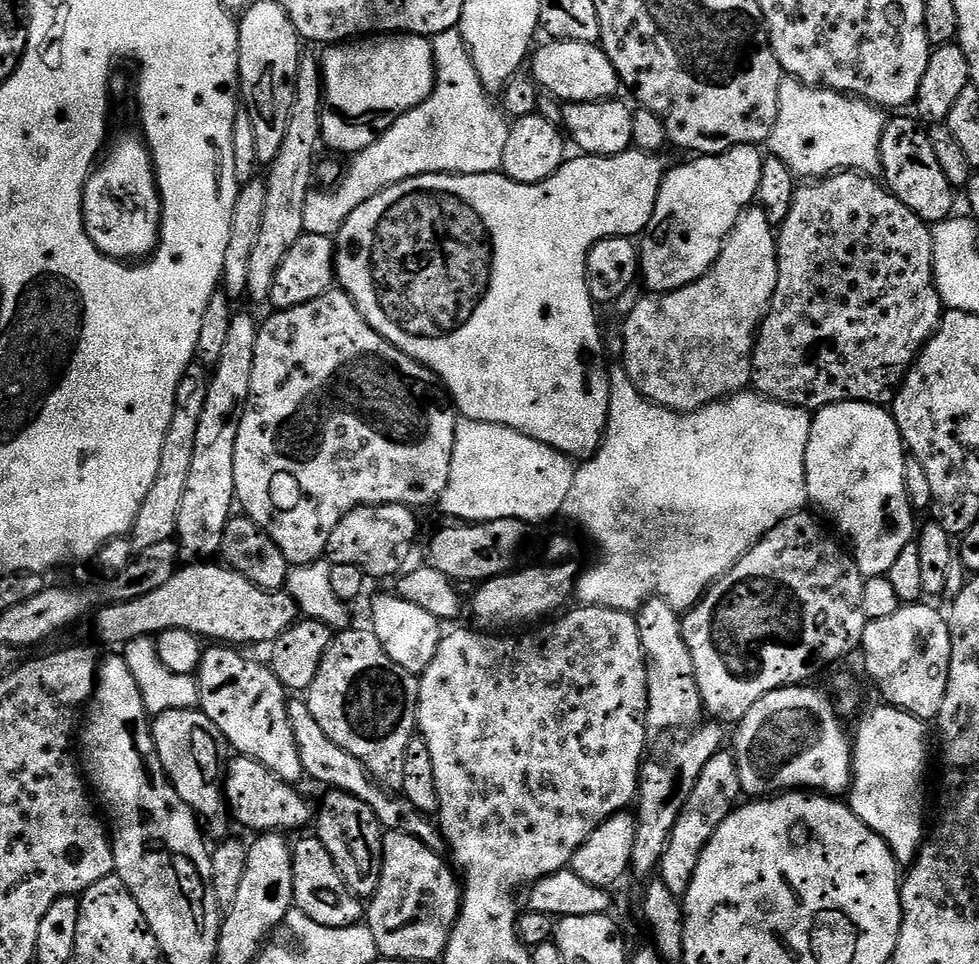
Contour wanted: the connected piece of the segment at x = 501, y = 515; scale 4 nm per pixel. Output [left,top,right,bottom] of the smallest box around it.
[438,418,574,522]

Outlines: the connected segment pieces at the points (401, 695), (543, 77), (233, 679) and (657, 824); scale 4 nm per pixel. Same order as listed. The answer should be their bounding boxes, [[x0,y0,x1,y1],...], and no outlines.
[[306,627,420,790],[530,40,621,104],[198,646,305,785],[632,722,724,878]]

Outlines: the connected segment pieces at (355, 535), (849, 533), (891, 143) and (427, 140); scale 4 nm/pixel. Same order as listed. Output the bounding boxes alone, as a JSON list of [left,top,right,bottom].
[[325,504,418,579],[804,400,918,578],[880,114,954,226],[302,28,510,237]]

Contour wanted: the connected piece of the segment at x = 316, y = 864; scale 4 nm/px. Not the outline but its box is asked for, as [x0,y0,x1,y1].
[292,834,365,928]

